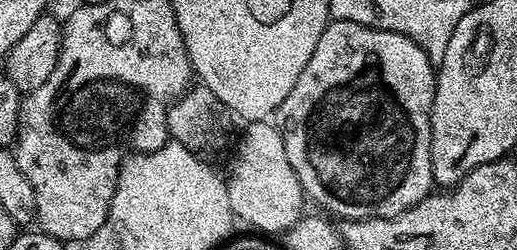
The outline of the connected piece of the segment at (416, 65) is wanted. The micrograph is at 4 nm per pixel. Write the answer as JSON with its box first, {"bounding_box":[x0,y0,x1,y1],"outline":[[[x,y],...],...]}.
{"bounding_box":[279,19,437,220],"outline":[[[332,19],[328,22],[322,37],[318,37],[318,45],[314,49],[310,61],[306,61],[306,69],[302,69],[298,81],[294,81],[294,89],[290,89],[286,101],[282,101],[279,110],[279,114],[284,115],[284,125],[282,124],[279,130],[284,138],[286,157],[289,158],[289,163],[293,167],[294,173],[297,174],[303,194],[311,202],[313,199],[318,206],[325,207],[325,209],[320,209],[327,212],[329,216],[340,215],[341,220],[393,218],[426,198],[434,187],[432,162],[430,161],[430,145],[432,144],[430,113],[436,96],[436,72],[437,68],[422,49],[422,45],[418,45],[408,35],[358,25],[354,21]]]}

